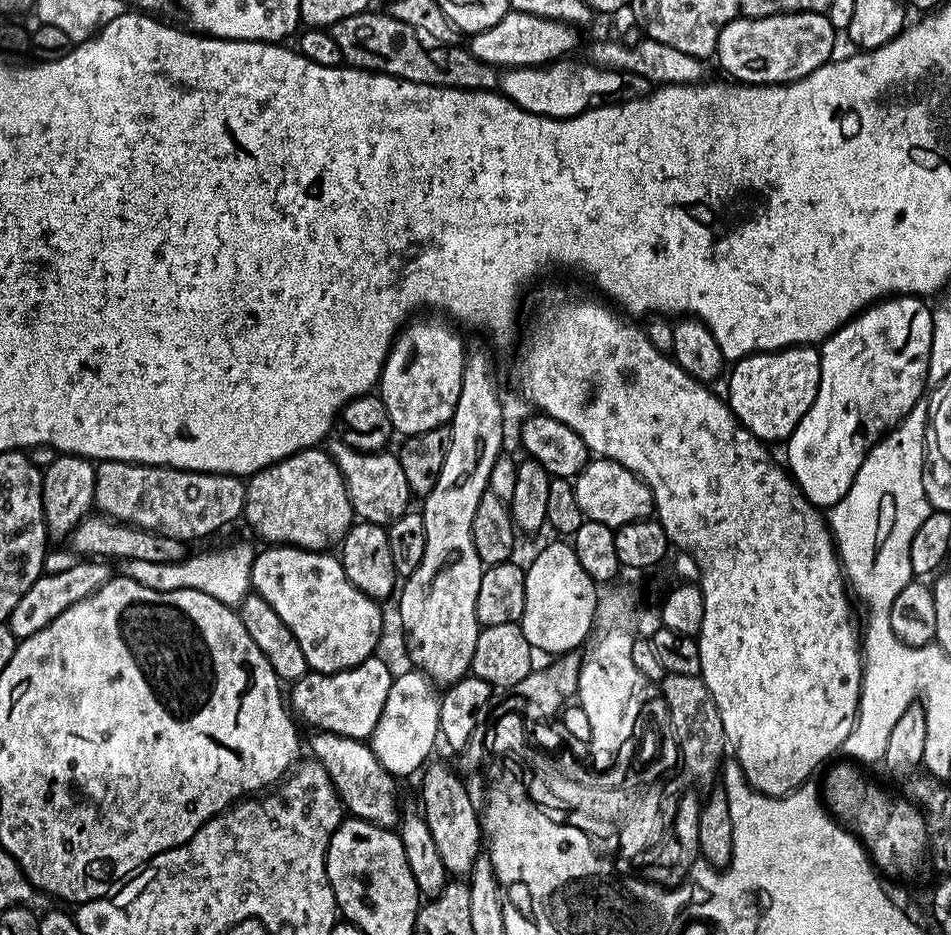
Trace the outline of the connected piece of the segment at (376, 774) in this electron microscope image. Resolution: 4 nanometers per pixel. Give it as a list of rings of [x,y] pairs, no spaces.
[[[313,731],[311,755],[319,761],[331,778],[341,804],[355,818],[369,821],[383,828],[397,827],[402,815],[398,808],[397,779],[390,775],[386,766],[378,762],[371,747],[363,740],[346,738],[333,732]]]

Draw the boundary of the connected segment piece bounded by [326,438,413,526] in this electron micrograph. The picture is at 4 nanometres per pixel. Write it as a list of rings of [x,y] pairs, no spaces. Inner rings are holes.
[[[336,438],[327,445],[326,451],[338,466],[342,478],[346,482],[348,497],[352,503],[352,511],[365,524],[394,523],[402,514],[409,511],[408,500],[413,499],[410,486],[406,482],[406,474],[402,471],[399,455],[391,451],[359,452],[346,446],[343,440]],[[332,444],[332,445],[331,445]]]

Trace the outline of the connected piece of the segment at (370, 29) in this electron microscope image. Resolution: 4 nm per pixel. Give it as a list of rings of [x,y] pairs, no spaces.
[[[369,10],[359,12],[350,18],[342,18],[342,22],[334,22],[330,29],[334,42],[338,42],[338,50],[342,50],[344,64],[361,68],[367,72],[381,72],[394,78],[402,78],[406,82],[429,84],[439,88],[466,88],[469,90],[492,90],[497,87],[501,96],[512,100],[522,110],[539,116],[549,116],[565,120],[574,118],[591,108],[601,108],[607,104],[619,104],[622,101],[636,100],[651,92],[652,83],[638,74],[619,72],[613,68],[597,68],[591,62],[575,64],[572,58],[561,58],[553,63],[534,68],[505,68],[499,72],[492,65],[474,58],[472,52],[461,46],[429,46],[425,37],[415,32],[406,22],[398,22],[398,18],[388,15],[387,11]]]

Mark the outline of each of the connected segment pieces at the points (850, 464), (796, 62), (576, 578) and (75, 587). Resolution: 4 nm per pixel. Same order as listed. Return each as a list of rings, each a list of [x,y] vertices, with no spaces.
[[[919,296],[885,298],[865,308],[863,312],[859,312],[854,319],[846,321],[833,336],[828,337],[823,344],[819,345],[820,385],[818,386],[818,394],[814,398],[814,406],[810,406],[810,410],[806,410],[806,414],[802,414],[802,422],[798,422],[798,426],[786,441],[786,447],[788,447],[787,471],[800,487],[800,493],[816,508],[821,510],[833,508],[846,494],[846,490],[850,490],[850,486],[854,482],[854,474],[858,474],[858,466],[862,466],[870,449],[884,437],[884,433],[891,432],[906,414],[910,414],[910,410],[914,410],[916,404],[925,399],[926,389],[929,387],[928,367],[930,366],[930,342],[932,341],[932,308],[924,304],[927,303]]]
[[[783,12],[782,14],[774,14],[766,18],[746,18],[745,16],[740,16],[734,22],[722,26],[722,34],[718,34],[718,46],[716,47],[715,59],[717,61],[720,60],[721,66],[732,75],[729,77],[731,77],[733,81],[742,84],[789,84],[795,80],[806,78],[806,74],[818,70],[818,66],[827,64],[829,60],[833,59],[835,52],[832,51],[836,48],[836,38],[838,38],[838,32],[834,26],[831,25],[828,15],[822,12]]]
[[[560,543],[564,544],[546,545],[544,552],[538,553],[536,561],[526,568],[526,606],[519,626],[534,650],[576,650],[594,627],[594,581],[576,561],[571,543]]]
[[[80,558],[77,561],[77,564],[72,564],[61,572],[49,571],[39,576],[34,586],[30,586],[26,594],[22,594],[18,606],[14,606],[14,610],[8,615],[6,621],[8,629],[16,635],[17,641],[25,640],[30,634],[38,634],[42,626],[50,626],[50,622],[54,622],[54,618],[62,614],[62,610],[70,610],[70,606],[74,606],[76,602],[82,602],[82,598],[94,594],[94,590],[101,588],[114,575],[113,569],[108,569],[109,565],[103,559]]]

